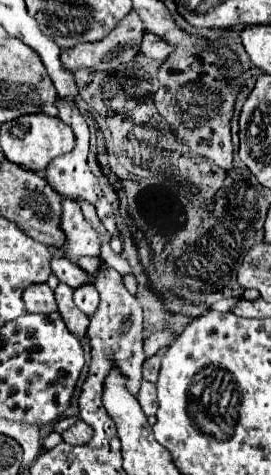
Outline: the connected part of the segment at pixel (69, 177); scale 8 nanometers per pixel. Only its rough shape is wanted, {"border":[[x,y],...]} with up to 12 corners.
{"border":[[59,103],[77,145],[47,167],[49,185],[65,199],[95,203],[97,177],[87,167],[89,127],[77,107]]}

